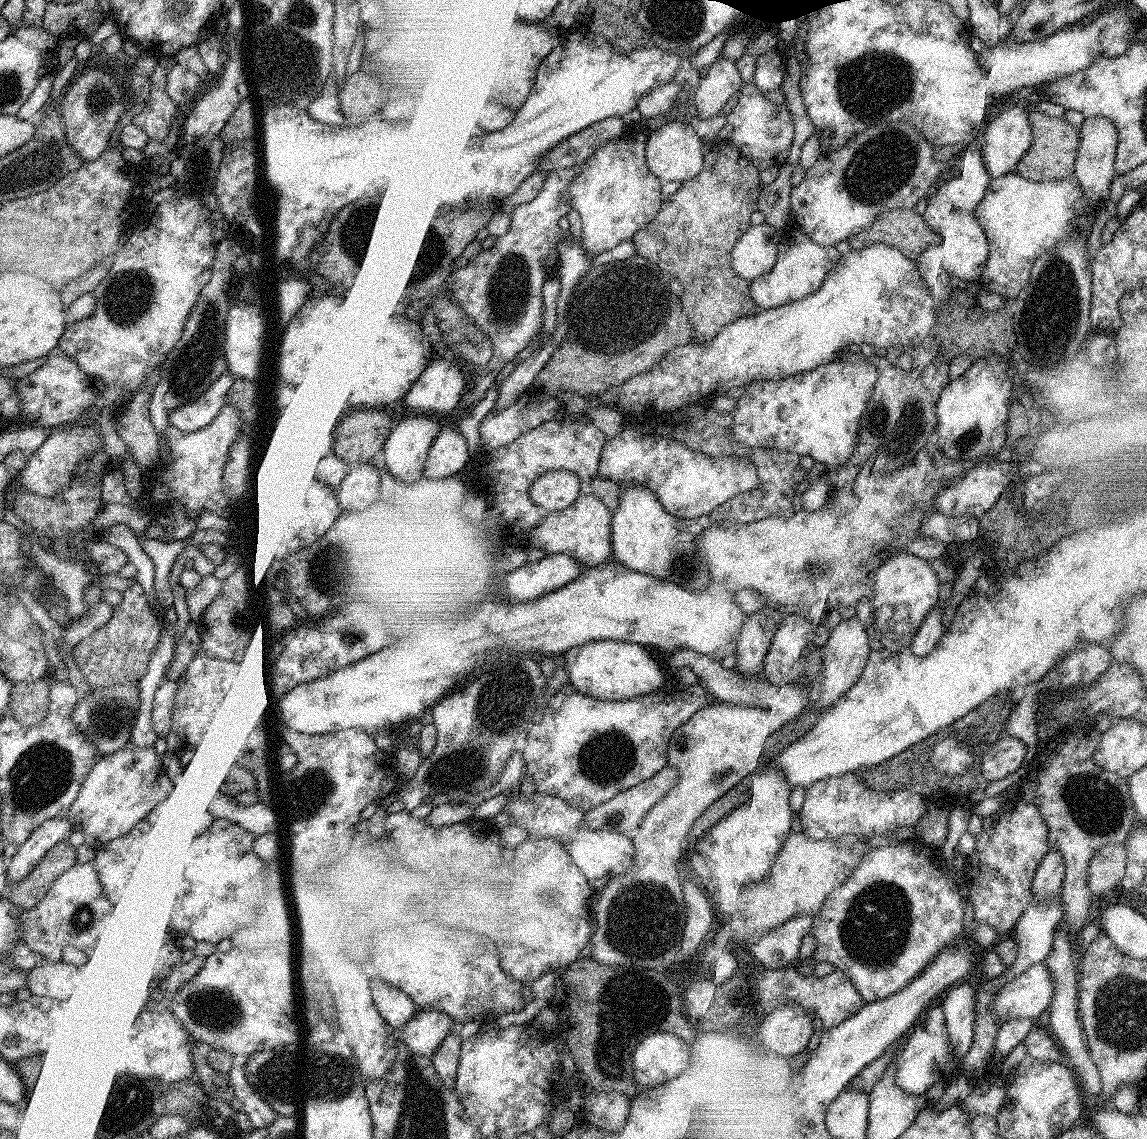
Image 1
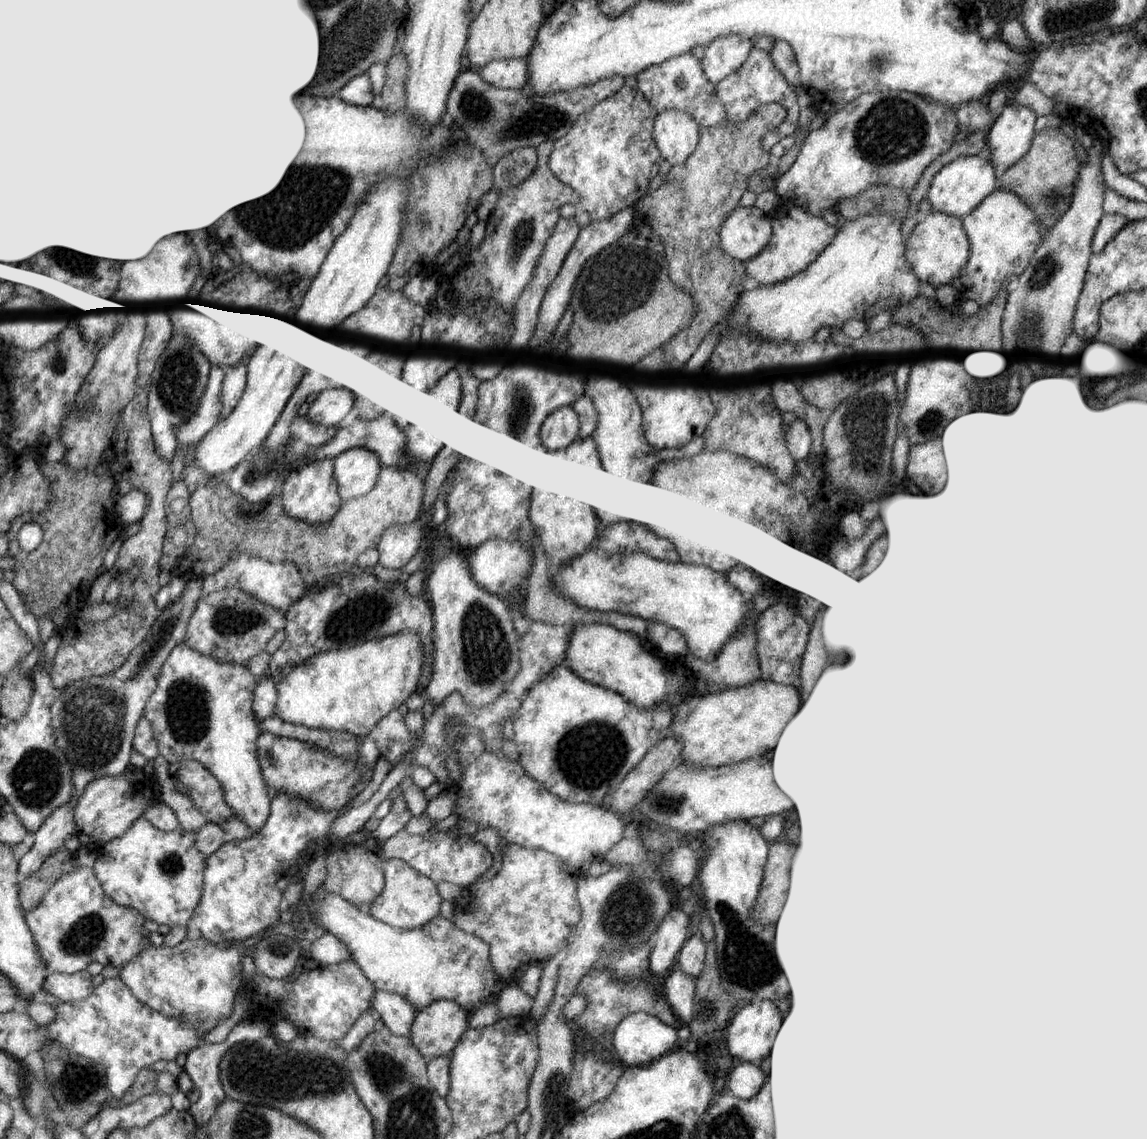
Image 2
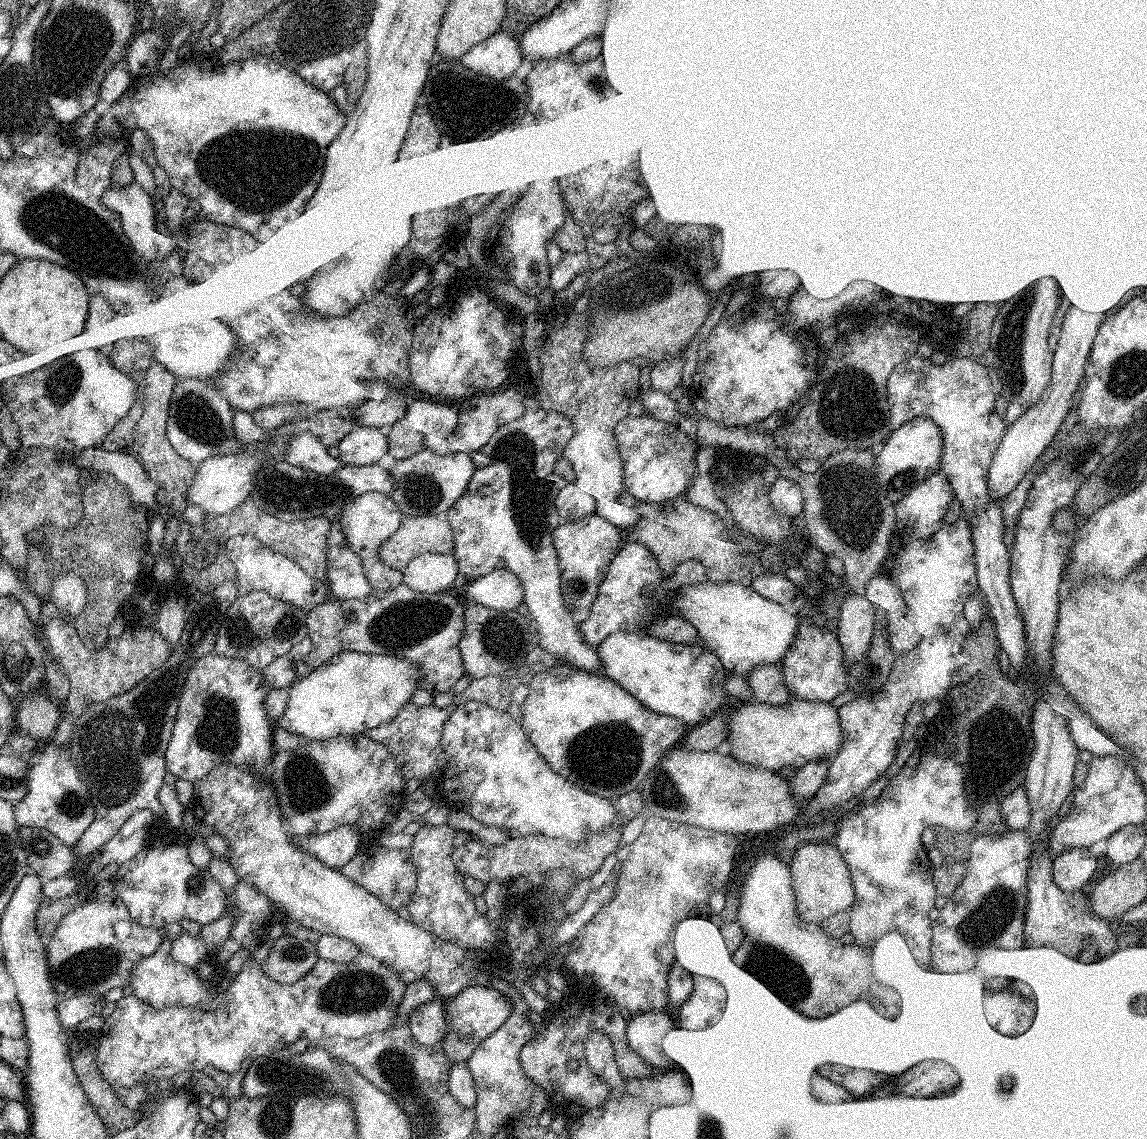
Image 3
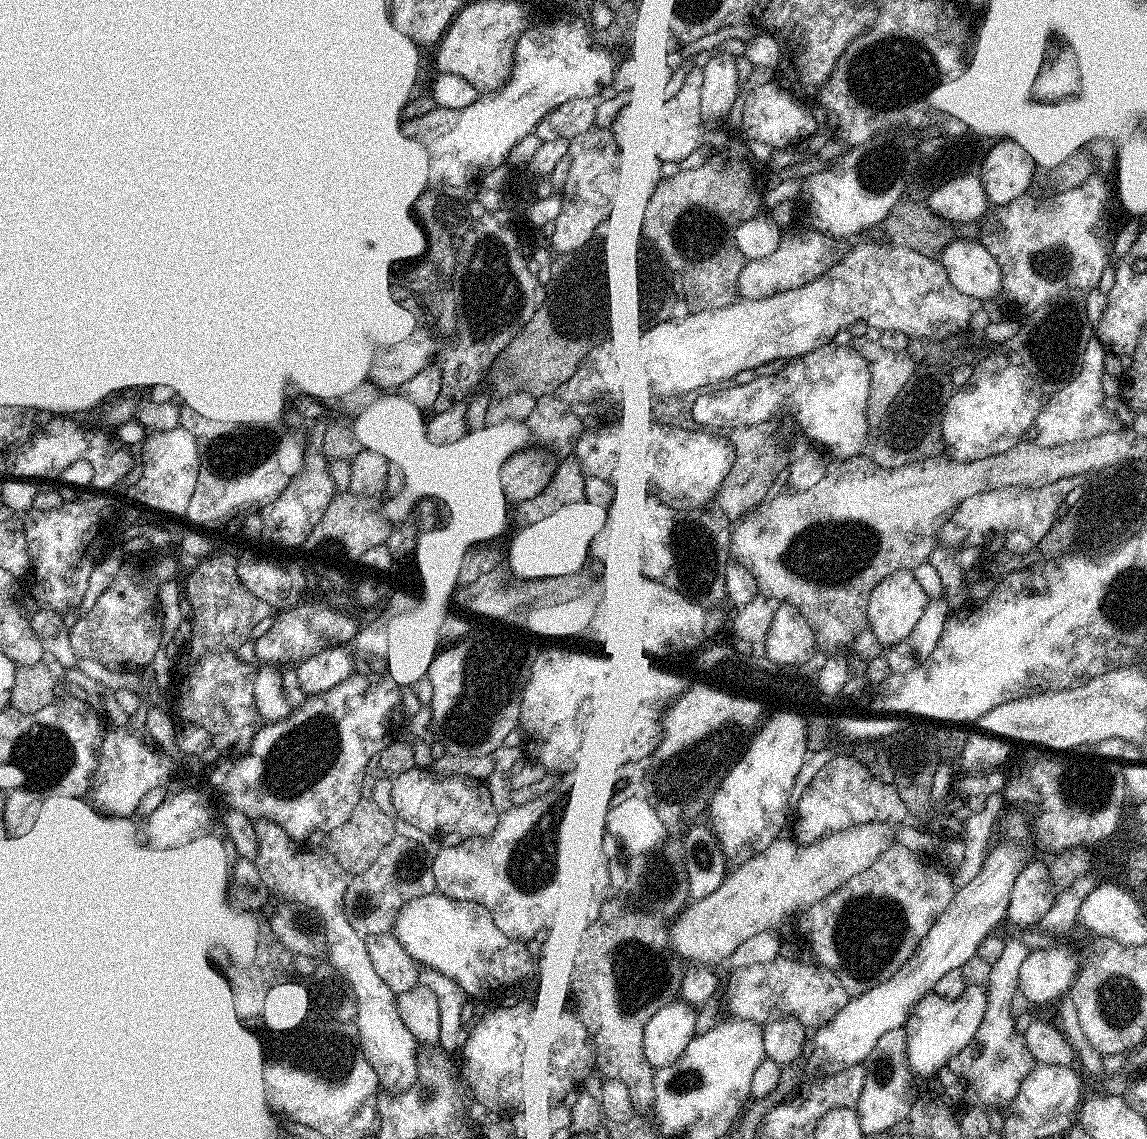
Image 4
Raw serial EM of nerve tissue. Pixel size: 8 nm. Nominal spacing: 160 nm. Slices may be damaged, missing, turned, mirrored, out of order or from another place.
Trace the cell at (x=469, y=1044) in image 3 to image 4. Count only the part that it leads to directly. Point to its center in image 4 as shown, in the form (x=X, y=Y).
(x=419, y=1009)

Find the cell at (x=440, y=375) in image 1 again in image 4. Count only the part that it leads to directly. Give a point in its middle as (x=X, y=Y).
(x=419, y=394)

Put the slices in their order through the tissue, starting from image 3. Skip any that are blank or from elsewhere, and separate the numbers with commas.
3, 2, 1, 4

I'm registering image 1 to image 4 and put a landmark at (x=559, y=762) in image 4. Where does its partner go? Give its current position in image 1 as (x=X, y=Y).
(x=574, y=804)

